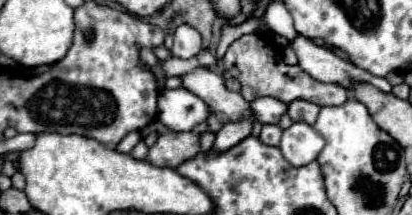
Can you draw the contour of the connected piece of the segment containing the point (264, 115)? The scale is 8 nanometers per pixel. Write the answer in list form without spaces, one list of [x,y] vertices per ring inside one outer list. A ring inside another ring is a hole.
[[[263,97],[251,101],[251,111],[255,111],[255,119],[261,123],[277,123],[279,117],[287,111],[287,105],[273,97]]]

